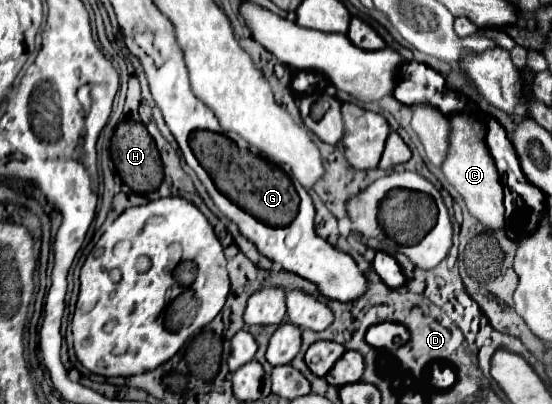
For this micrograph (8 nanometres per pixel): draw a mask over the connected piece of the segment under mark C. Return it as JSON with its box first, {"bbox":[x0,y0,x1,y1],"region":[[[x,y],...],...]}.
{"bbox":[441,114,505,230],"region":[[[453,114],[451,122],[451,146],[449,154],[441,166],[447,182],[463,196],[465,206],[471,216],[475,216],[483,226],[499,230],[505,226],[505,206],[503,206],[503,186],[495,162],[485,146],[485,128],[475,116]]]}

